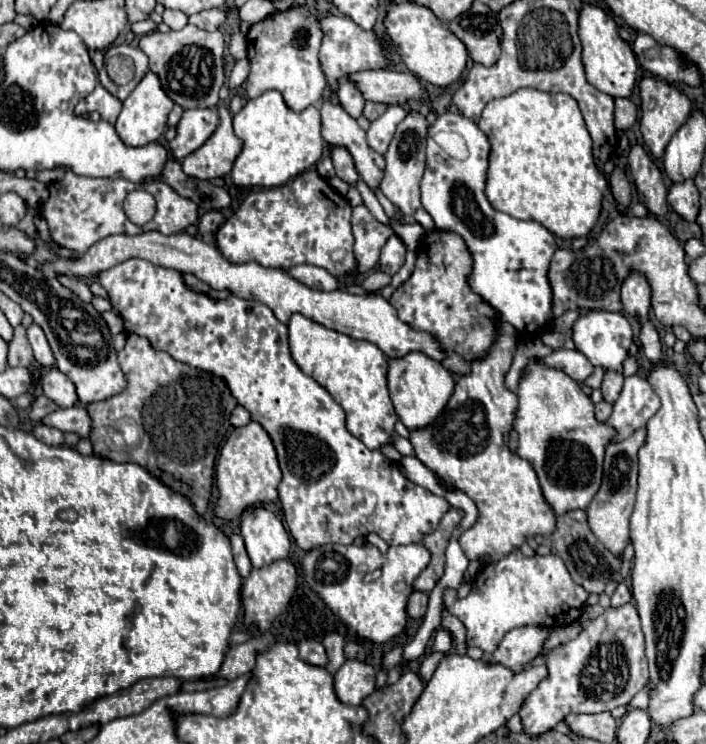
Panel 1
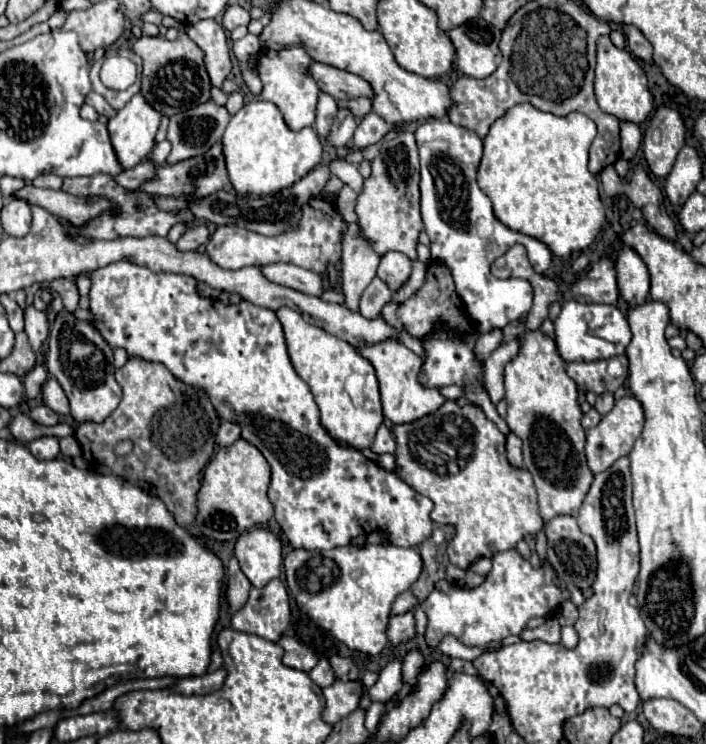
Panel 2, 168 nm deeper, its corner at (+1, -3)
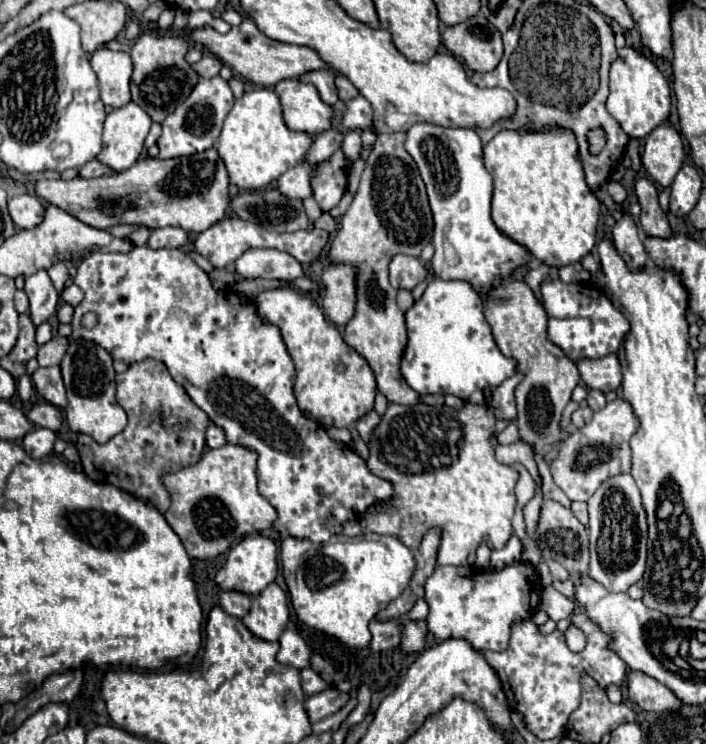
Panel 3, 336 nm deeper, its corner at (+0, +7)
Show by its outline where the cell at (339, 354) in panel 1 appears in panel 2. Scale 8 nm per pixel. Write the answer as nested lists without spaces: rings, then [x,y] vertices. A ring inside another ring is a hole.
[[[280,308],[276,316],[284,328],[292,366],[296,368],[298,376],[310,386],[314,400],[320,408],[322,426],[328,430],[328,434],[332,434],[336,442],[344,446],[350,446],[356,450],[370,448],[378,428],[384,422],[374,366],[352,344],[328,334],[326,330],[320,330],[318,326],[308,324],[300,314],[296,314],[296,310]],[[352,372],[358,372],[364,376],[364,388],[362,388],[364,402],[354,402],[346,390],[346,378]]]

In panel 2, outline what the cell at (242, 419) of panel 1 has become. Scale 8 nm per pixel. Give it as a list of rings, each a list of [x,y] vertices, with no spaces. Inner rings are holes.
[[[224,420],[224,422],[220,424],[216,442],[218,442],[220,446],[230,446],[232,442],[236,442],[236,438],[240,438],[240,426],[238,426],[236,422],[228,422],[228,420]]]

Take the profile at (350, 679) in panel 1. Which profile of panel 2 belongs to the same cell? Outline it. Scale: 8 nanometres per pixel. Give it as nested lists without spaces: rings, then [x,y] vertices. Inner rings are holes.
[[[336,680],[332,686],[324,688],[324,698],[326,698],[324,720],[336,724],[340,718],[354,712],[358,708],[362,694],[364,686],[360,680],[348,680],[348,682]]]

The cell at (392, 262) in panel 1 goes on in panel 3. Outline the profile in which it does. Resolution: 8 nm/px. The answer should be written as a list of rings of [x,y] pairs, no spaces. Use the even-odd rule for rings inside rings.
[[[395,256],[389,264],[389,280],[393,288],[413,290],[417,284],[429,278],[429,270],[425,264],[421,264],[415,256]]]

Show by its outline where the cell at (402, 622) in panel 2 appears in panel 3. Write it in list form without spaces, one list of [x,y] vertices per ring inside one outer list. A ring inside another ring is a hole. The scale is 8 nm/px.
[[[371,620],[369,630],[371,630],[371,636],[373,636],[371,638],[371,650],[373,652],[397,648],[397,644],[401,642],[401,626],[395,620],[389,620],[389,622]]]

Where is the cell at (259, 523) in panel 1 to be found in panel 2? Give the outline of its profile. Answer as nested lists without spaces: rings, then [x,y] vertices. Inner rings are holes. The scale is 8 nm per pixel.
[[[252,528],[240,534],[234,554],[252,586],[264,586],[282,572],[282,542],[270,530]]]

